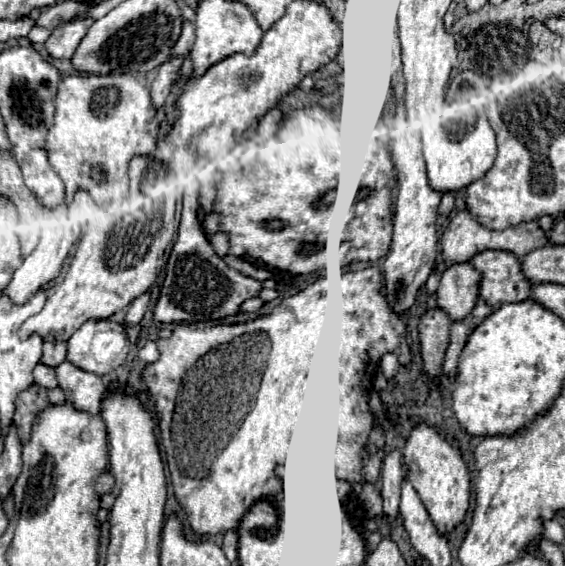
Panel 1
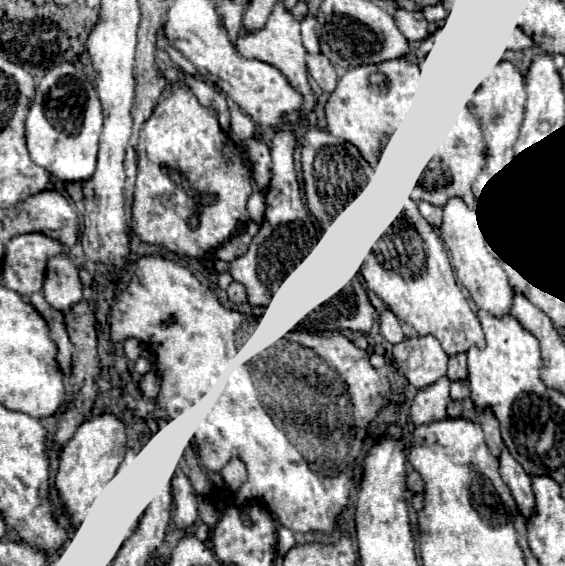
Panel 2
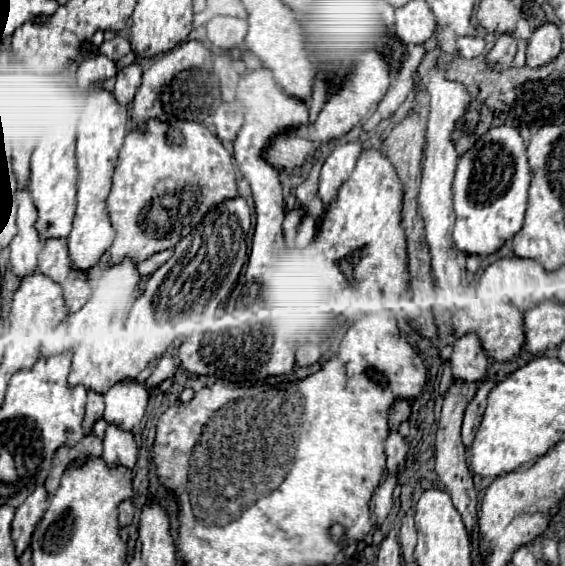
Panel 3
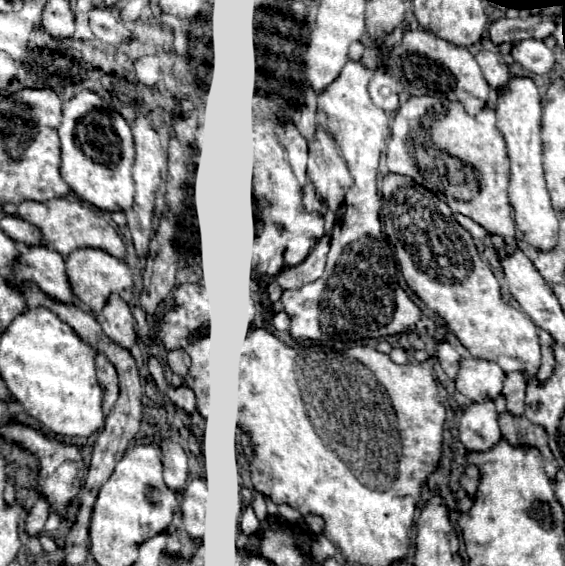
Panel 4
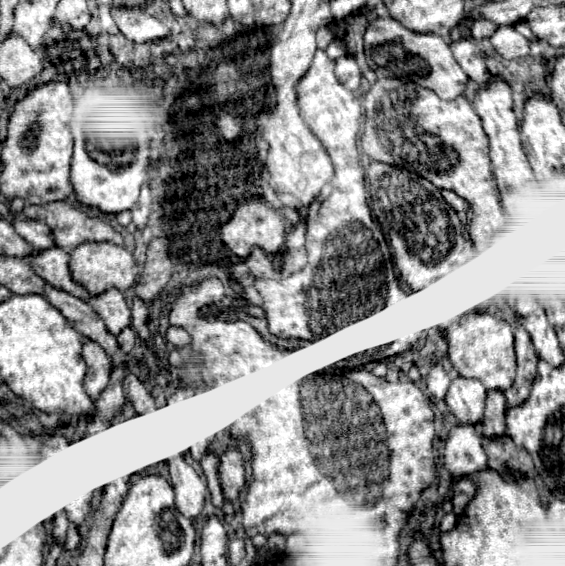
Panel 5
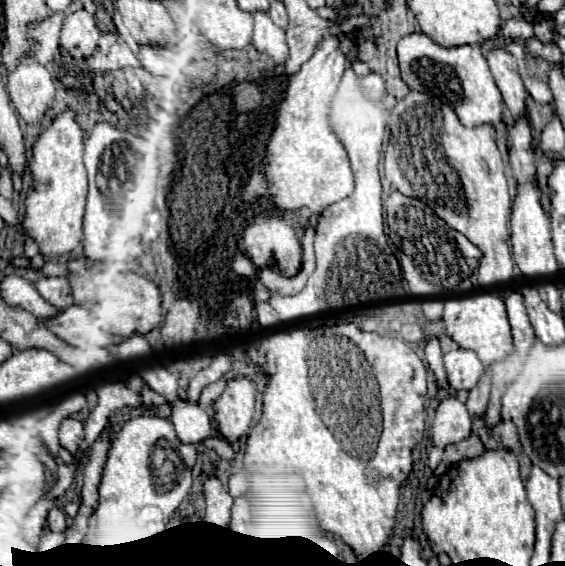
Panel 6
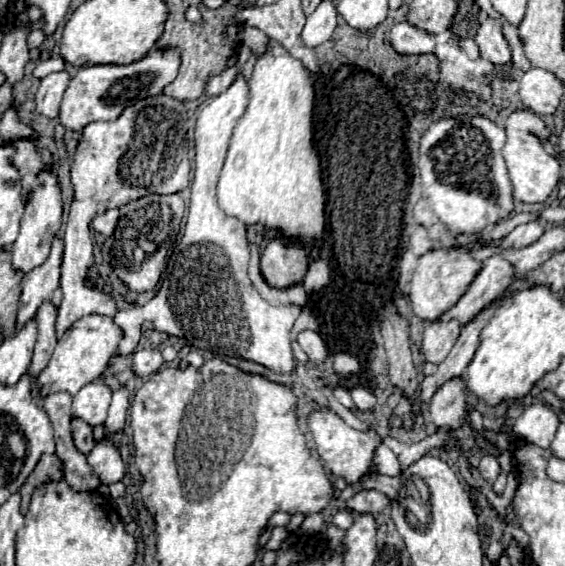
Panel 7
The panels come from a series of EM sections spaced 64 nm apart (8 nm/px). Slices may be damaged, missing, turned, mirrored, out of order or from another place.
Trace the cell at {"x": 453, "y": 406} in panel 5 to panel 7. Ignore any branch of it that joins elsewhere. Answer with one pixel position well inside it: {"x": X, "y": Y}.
{"x": 91, "y": 403}

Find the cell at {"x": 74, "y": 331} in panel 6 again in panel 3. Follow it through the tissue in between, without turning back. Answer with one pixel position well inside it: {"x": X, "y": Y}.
{"x": 550, "y": 325}

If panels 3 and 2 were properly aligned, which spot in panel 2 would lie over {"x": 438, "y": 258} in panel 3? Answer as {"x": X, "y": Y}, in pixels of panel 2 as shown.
{"x": 110, "y": 192}

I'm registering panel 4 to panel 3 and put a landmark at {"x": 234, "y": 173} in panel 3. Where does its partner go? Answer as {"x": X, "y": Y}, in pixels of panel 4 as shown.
{"x": 389, "y": 144}

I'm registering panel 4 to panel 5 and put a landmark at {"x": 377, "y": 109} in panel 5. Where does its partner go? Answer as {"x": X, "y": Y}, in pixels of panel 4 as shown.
{"x": 404, "y": 127}

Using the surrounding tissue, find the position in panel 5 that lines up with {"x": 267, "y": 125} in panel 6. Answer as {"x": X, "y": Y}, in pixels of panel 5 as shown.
{"x": 248, "y": 112}

